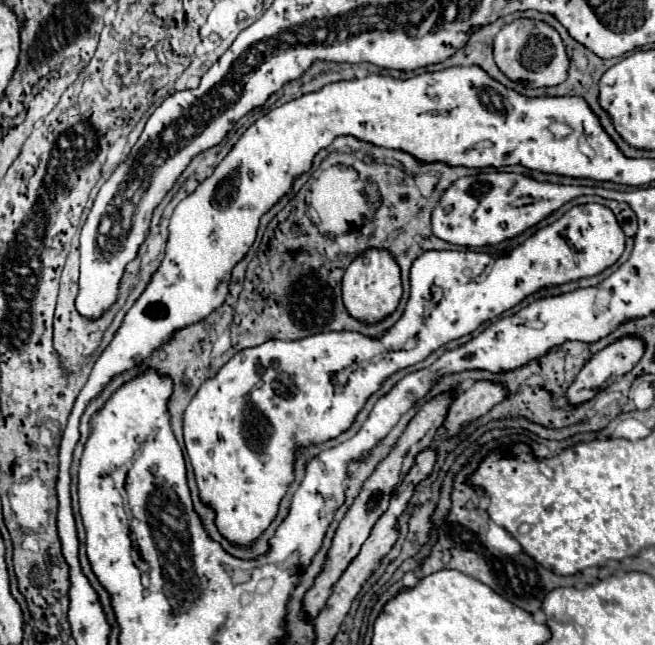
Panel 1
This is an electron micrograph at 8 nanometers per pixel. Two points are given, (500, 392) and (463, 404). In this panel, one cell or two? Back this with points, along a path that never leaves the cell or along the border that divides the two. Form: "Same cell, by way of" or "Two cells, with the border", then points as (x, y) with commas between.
Same cell, by way of (470, 395), (462, 401)

